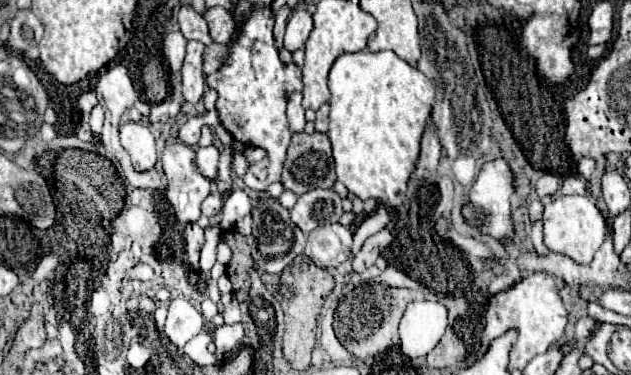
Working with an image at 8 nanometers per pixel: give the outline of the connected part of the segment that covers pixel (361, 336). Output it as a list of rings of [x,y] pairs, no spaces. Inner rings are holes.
[[[360,285],[352,289],[334,313],[334,331],[338,341],[358,359],[374,357],[390,347],[398,345],[398,323],[406,311],[406,303],[414,301],[412,289],[398,289],[388,285]]]

